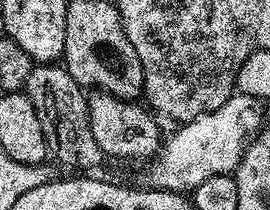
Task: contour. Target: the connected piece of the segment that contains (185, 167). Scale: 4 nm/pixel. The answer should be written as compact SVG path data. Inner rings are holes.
M232 95L225 104L217 107L217 111L203 113L197 119L180 124L176 128L179 130L168 141L166 138L160 144L157 156L147 169L146 184L152 189L168 189L170 193L186 194L194 191L197 183L213 179L213 175L234 174L248 140L247 104L249 101L246 96Z

